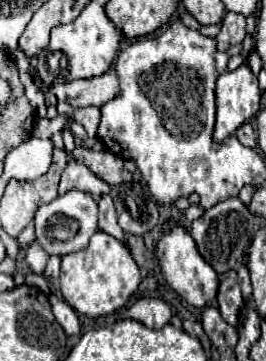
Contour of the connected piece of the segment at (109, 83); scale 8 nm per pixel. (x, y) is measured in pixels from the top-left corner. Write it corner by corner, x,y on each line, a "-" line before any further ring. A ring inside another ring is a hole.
109,69
101,77
75,79
73,83
45,83
37,77
35,85
39,83
43,83
43,87
51,91
59,101
65,101
73,107
89,107
89,105
99,107
119,93
119,81
113,69

